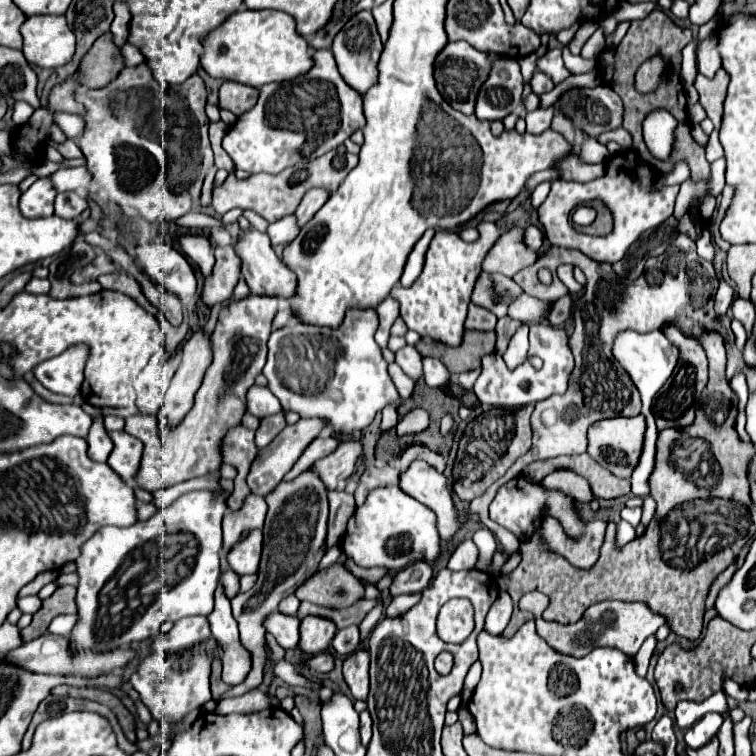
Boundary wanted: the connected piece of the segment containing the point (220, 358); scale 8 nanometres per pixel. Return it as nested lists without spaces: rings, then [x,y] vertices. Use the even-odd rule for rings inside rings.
[[[250,294],[242,300],[232,300],[220,310],[218,324],[210,336],[212,364],[204,372],[202,386],[196,392],[192,412],[186,414],[182,424],[174,432],[166,432],[166,440],[158,436],[158,418],[138,414],[126,418],[126,432],[144,444],[142,464],[136,474],[136,486],[156,492],[178,482],[212,474],[220,468],[220,440],[224,432],[240,424],[246,410],[246,392],[254,384],[254,378],[266,364],[266,342],[270,336],[270,320],[278,310],[276,296]]]

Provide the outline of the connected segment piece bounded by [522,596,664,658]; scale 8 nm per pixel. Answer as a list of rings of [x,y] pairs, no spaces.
[[[524,596],[522,608],[528,608],[534,614],[536,632],[540,638],[546,640],[546,644],[550,648],[554,648],[560,654],[574,656],[574,658],[586,656],[596,646],[612,646],[612,648],[626,652],[626,656],[634,656],[640,650],[642,642],[664,624],[664,616],[654,616],[650,612],[650,608],[646,608],[646,604],[642,604],[642,602],[618,602],[618,600],[598,602],[598,604],[590,606],[576,624],[568,624],[568,626],[546,622],[540,616],[538,596]]]

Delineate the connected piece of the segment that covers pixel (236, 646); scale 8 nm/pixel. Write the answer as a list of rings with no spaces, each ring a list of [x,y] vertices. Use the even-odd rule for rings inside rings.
[[[222,586],[214,594],[214,610],[208,616],[210,630],[222,652],[222,680],[230,686],[244,682],[252,668],[250,652],[240,644],[238,624],[230,612],[230,600],[224,596]]]

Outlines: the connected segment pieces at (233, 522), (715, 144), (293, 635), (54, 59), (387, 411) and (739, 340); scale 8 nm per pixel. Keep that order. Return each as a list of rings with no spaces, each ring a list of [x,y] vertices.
[[[248,494],[240,510],[228,509],[222,521],[224,552],[230,551],[242,532],[263,528],[267,509],[265,498],[256,494]]]
[[[716,129],[710,134],[708,146],[705,147],[705,156],[710,164],[724,156],[724,150],[719,140],[719,131]]]
[[[272,612],[264,620],[266,632],[270,632],[284,650],[296,648],[296,644],[298,644],[298,624],[300,624],[300,620],[296,616],[286,616],[282,612]]]
[[[30,16],[20,26],[24,56],[31,65],[55,69],[70,62],[76,38],[66,24],[66,16]]]
[[[388,404],[384,410],[382,410],[382,426],[380,426],[380,430],[384,432],[384,430],[390,430],[392,426],[396,426],[398,424],[398,416],[396,416],[396,406],[392,406],[392,404]]]
[[[732,320],[732,331],[735,335],[736,345],[740,352],[743,351],[744,345],[747,340],[747,333],[742,325],[742,322],[738,320]]]

